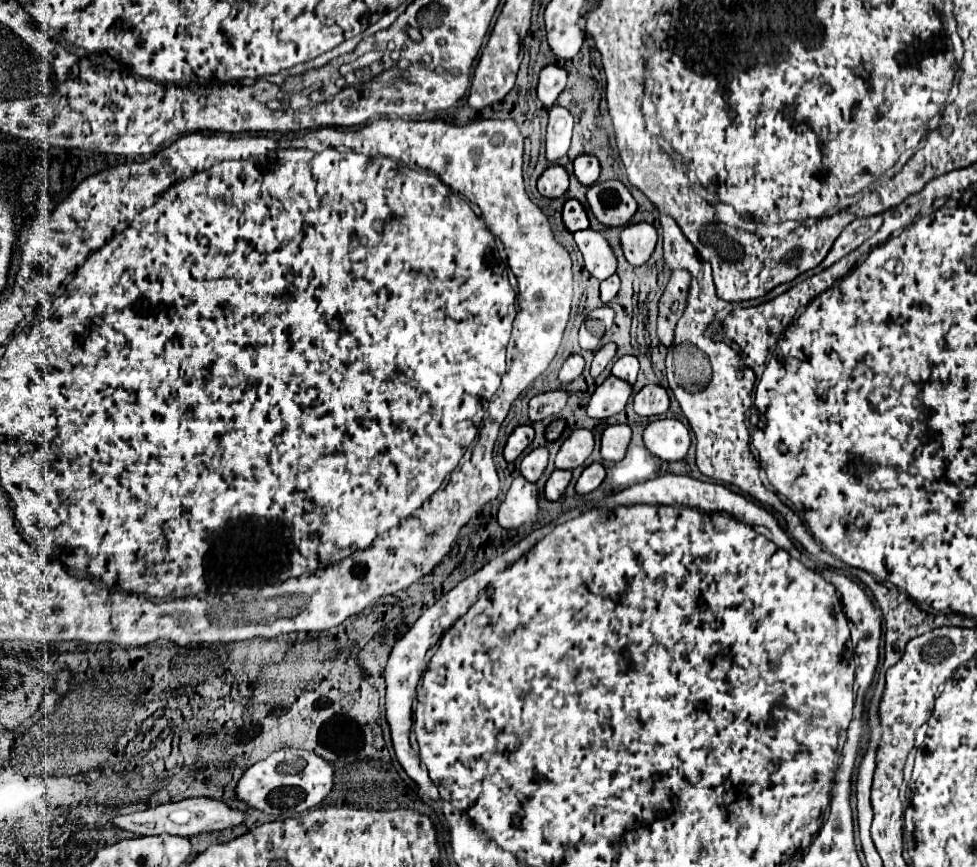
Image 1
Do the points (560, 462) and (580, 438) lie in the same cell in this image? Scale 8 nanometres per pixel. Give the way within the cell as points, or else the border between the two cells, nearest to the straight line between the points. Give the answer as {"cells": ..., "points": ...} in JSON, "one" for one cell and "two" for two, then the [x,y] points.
{"cells":"one","points":[[570,452]]}

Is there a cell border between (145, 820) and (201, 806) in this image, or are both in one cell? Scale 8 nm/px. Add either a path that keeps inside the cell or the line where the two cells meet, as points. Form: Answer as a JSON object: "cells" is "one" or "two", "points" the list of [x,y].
{"cells":"one","points":[[162,812]]}

